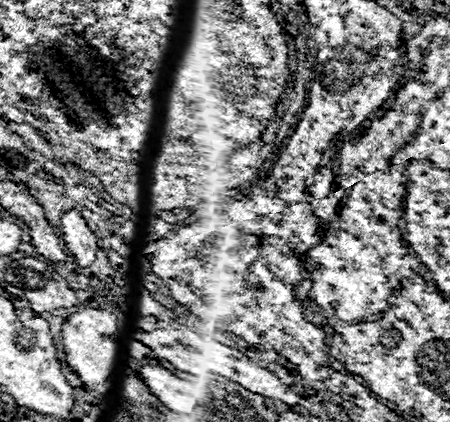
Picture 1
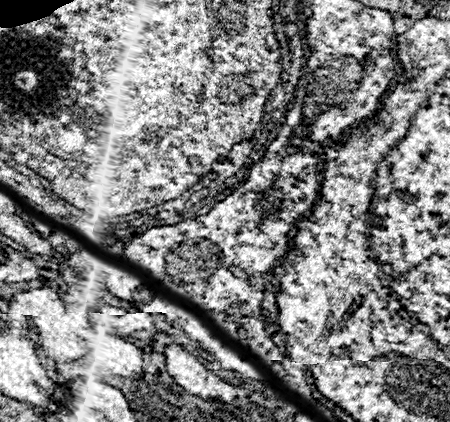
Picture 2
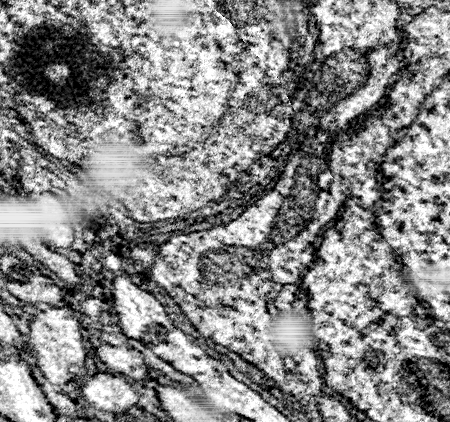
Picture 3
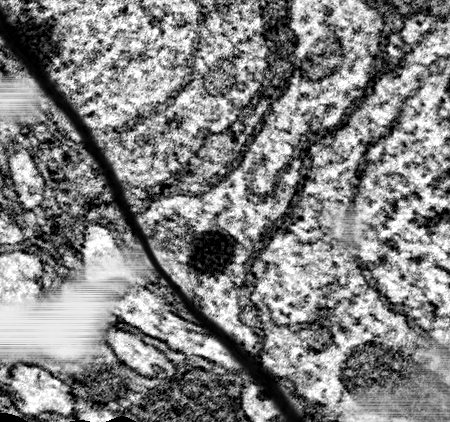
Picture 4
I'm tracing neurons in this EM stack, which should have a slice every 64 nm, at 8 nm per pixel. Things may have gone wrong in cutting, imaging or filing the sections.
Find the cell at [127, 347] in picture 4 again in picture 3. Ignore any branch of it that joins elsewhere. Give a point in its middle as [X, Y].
[178, 405]

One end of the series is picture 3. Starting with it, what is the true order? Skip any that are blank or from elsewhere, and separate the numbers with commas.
3, 2, 1, 4

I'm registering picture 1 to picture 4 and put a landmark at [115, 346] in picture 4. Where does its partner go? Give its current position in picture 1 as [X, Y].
[142, 380]

